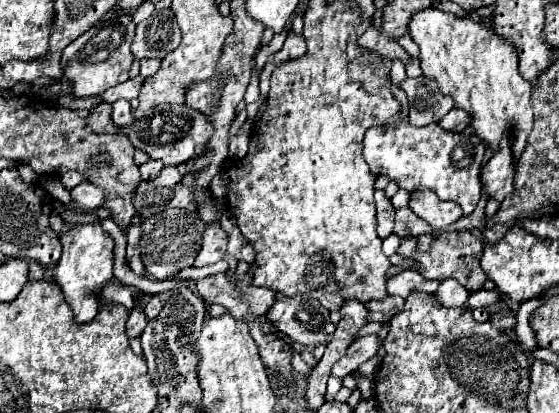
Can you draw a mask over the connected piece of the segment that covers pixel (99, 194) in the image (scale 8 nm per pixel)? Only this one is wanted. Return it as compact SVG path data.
M83 181L75 189L71 189L71 197L87 213L103 207L103 199L105 199L103 191L99 187L95 187L93 183L87 183L87 181Z

